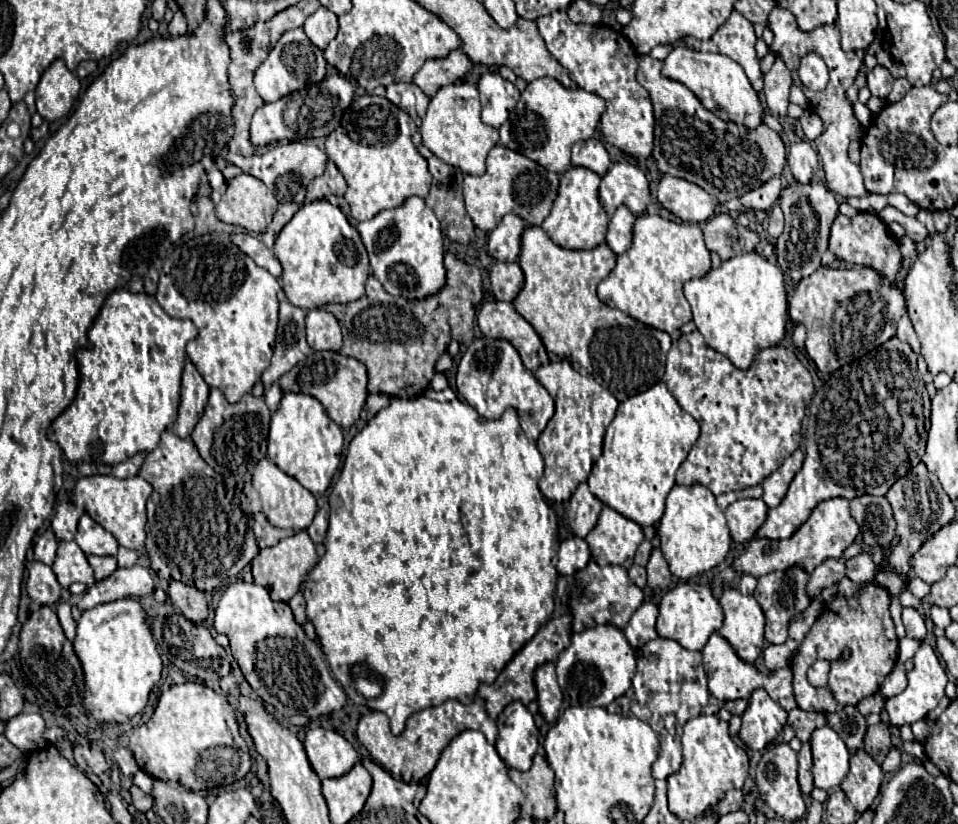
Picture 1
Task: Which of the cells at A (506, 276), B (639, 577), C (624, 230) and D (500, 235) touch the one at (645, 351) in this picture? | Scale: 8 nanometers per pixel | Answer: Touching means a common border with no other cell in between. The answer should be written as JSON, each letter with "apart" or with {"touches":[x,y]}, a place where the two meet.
{"A":{"touches":[523,280]},"B":"apart","C":{"touches":[611,249]},"D":{"touches":[520,243]}}

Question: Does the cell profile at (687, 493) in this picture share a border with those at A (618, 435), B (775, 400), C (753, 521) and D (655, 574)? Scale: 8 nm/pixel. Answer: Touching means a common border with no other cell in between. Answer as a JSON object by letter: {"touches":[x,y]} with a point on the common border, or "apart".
{"A":{"touches":[665,504]},"B":{"touches":[700,484]},"C":{"touches":[727,525]},"D":{"touches":[666,563]}}

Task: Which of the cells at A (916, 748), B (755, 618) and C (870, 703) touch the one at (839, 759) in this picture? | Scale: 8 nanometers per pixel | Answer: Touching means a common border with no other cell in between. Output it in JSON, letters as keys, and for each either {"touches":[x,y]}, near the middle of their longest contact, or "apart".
{"A":"apart","B":"apart","C":"apart"}

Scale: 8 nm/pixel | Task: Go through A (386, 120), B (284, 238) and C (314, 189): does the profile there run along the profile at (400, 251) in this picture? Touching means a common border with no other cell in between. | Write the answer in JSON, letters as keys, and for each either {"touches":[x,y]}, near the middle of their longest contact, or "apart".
{"A":{"touches":[391,208]},"B":{"touches":[365,248]},"C":"apart"}

